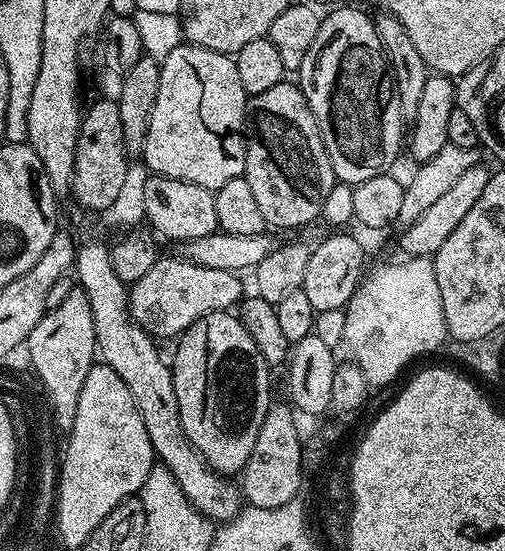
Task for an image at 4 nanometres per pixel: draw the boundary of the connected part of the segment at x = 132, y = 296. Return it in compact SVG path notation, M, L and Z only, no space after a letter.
M161 257L153 269L141 277L141 281L130 284L127 309L136 326L148 331L152 337L160 340L167 339L170 335L178 337L189 329L189 325L193 325L193 321L209 313L231 311L244 294L239 279L240 276L234 271L193 265L182 257Z

